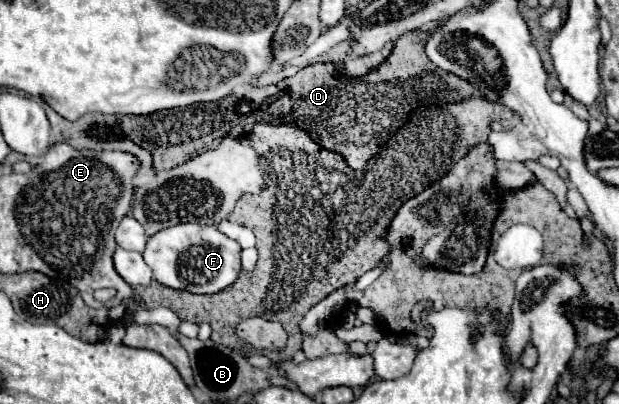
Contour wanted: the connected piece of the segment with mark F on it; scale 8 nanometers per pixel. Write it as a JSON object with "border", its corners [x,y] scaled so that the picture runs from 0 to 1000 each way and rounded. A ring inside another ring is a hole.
{"border":[[[291,552],[246,582],[233,616],[233,646],[249,671],[255,700],[297,715],[320,730],[352,725],[372,710],[388,676],[388,606],[359,582],[346,557],[323,552]]]}

